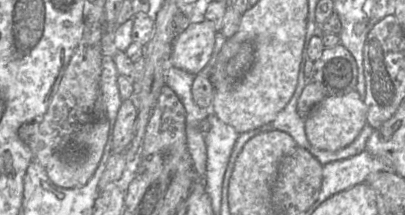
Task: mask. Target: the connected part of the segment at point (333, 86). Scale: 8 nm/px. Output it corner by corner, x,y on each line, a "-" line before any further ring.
341,44
325,48
314,62
313,81
324,87
326,97
343,96
356,91
357,64
352,54

